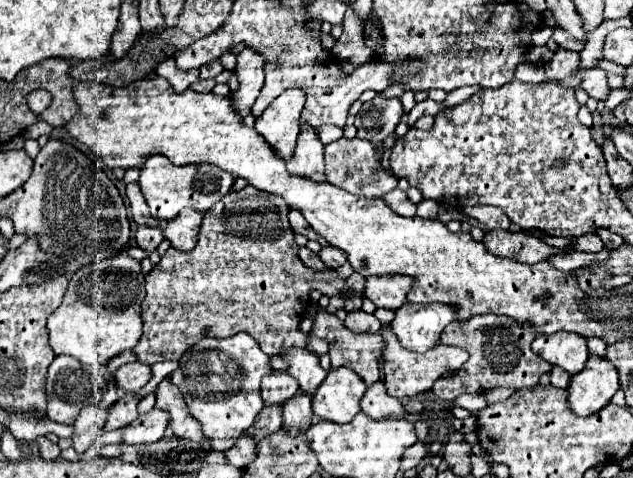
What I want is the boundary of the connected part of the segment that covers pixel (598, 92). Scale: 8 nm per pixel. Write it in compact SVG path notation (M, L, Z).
M584 69L584 71L574 71L574 75L582 75L580 87L586 89L586 93L594 99L606 99L608 97L608 83L606 83L606 71L602 69Z

